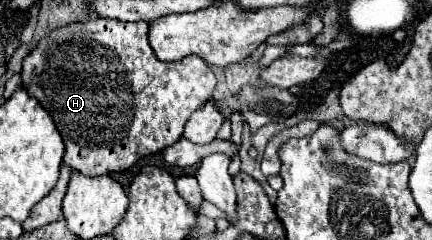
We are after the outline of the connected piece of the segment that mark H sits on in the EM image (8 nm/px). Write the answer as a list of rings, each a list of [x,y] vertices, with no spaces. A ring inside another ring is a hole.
[[[99,18],[69,24],[41,38],[37,48],[23,60],[21,86],[51,114],[65,142],[63,162],[85,176],[125,172],[139,158],[175,144],[189,116],[213,96],[217,80],[209,66],[199,56],[187,56],[179,62],[157,60],[147,40],[147,28],[147,22]]]

